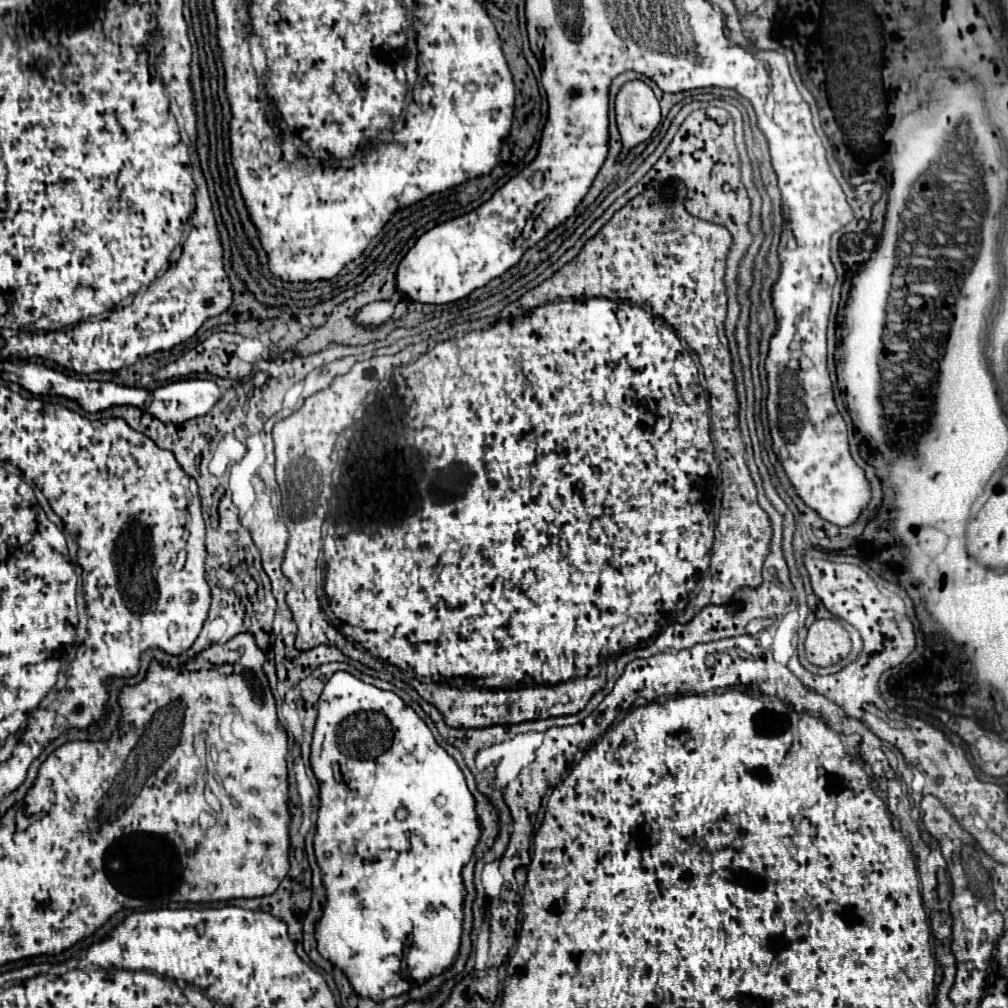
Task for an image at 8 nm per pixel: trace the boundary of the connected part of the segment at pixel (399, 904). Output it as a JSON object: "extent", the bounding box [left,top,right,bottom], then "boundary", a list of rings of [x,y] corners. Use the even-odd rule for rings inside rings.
{"extent":[311,672,481,1002],"boundary":[[[335,672],[331,680],[325,684],[319,704],[317,704],[317,722],[313,732],[313,744],[311,744],[311,768],[315,772],[315,778],[319,784],[319,810],[317,810],[317,830],[315,830],[315,858],[321,868],[321,880],[325,888],[325,902],[321,906],[321,918],[315,924],[315,938],[317,938],[317,950],[323,958],[333,962],[337,968],[343,970],[343,974],[349,978],[353,990],[361,998],[371,998],[373,1002],[383,1002],[395,996],[401,996],[409,992],[415,984],[425,984],[429,978],[443,974],[447,968],[453,966],[459,944],[461,944],[461,932],[463,932],[463,900],[467,896],[461,870],[471,860],[473,850],[481,838],[481,824],[475,812],[475,798],[467,788],[465,776],[457,762],[435,742],[431,730],[427,724],[415,714],[411,706],[407,706],[397,694],[379,690],[371,684],[361,682],[359,678],[351,676],[349,672]],[[367,744],[375,744],[375,750],[369,750]],[[333,762],[339,762],[341,766],[341,778],[335,778]],[[405,808],[405,818],[397,818],[397,812]],[[355,844],[357,854],[345,856],[347,850]]]}

